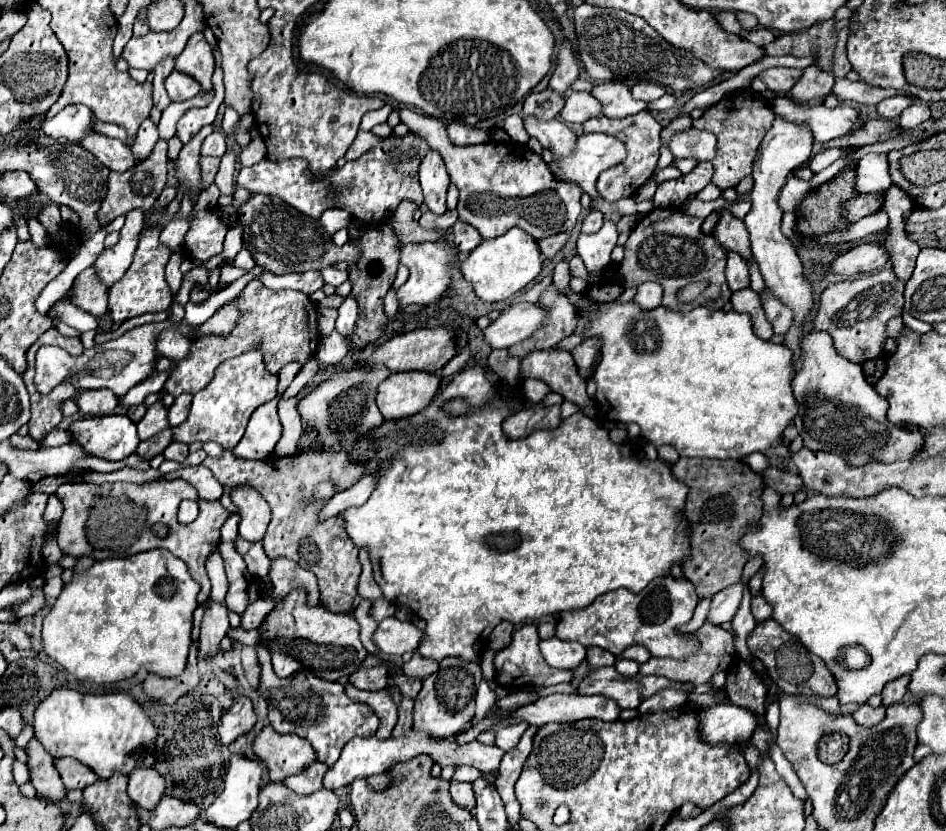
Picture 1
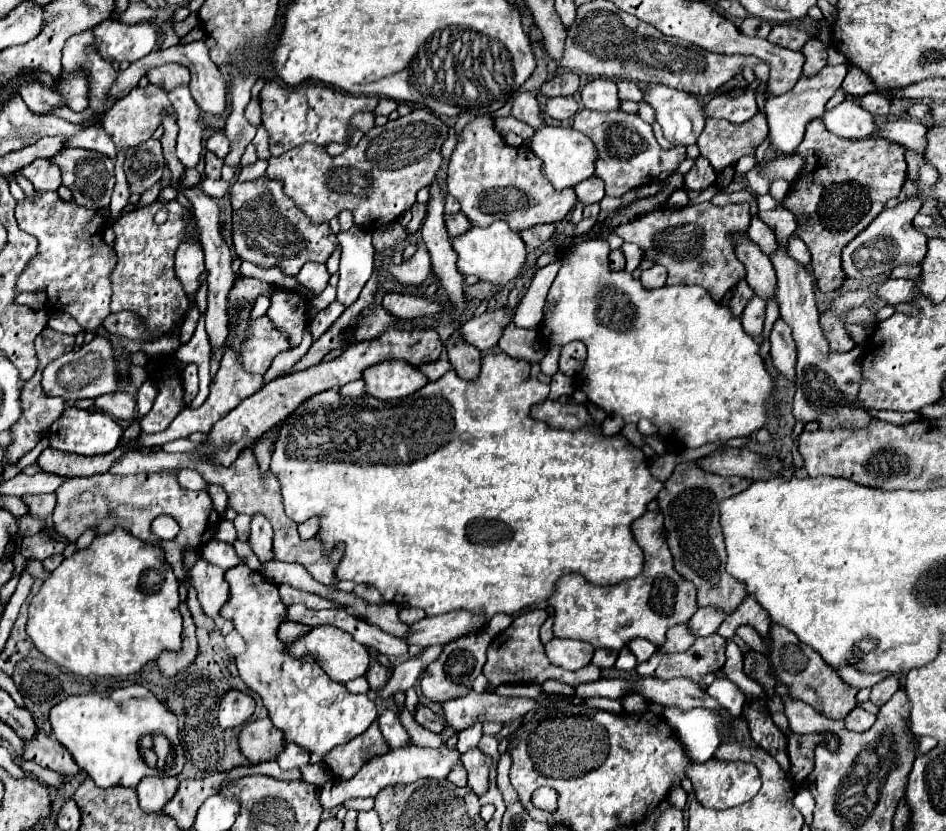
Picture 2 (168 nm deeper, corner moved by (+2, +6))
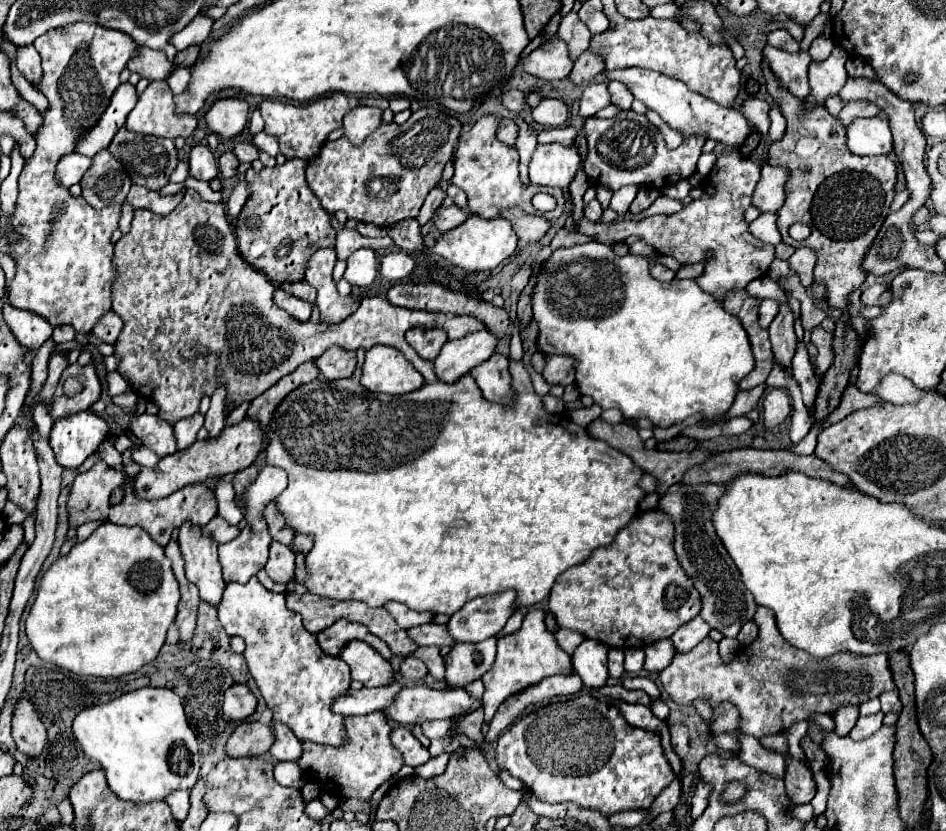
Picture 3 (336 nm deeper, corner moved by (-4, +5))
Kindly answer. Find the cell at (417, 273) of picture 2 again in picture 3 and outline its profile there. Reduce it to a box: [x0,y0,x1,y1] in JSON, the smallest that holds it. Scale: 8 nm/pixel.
[380,251,416,281]

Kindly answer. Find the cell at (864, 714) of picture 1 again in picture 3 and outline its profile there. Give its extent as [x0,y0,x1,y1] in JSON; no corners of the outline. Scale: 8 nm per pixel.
[850,713,882,741]

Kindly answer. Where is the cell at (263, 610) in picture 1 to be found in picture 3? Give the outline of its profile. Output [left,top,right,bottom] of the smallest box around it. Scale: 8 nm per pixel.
[408,647,444,681]

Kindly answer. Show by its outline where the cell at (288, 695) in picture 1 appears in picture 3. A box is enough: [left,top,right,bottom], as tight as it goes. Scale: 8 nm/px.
[218,577,350,745]

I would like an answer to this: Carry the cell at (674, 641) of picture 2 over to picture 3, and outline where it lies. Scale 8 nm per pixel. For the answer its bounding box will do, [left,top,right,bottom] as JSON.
[644,639,676,671]

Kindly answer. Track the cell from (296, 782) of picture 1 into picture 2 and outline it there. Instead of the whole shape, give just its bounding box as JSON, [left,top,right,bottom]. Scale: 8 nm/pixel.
[276,742,310,768]

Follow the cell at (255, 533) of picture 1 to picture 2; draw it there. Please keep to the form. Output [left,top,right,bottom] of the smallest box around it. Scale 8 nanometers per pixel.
[248,514,274,564]

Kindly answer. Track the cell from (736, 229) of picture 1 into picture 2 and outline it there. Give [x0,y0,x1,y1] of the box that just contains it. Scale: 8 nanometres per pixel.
[734,238,776,300]

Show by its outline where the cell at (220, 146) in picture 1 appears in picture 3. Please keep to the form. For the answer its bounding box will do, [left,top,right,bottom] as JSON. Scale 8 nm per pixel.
[234,141,258,163]

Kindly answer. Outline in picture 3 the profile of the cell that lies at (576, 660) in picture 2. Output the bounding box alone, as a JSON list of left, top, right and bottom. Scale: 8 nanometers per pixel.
[570,639,608,689]

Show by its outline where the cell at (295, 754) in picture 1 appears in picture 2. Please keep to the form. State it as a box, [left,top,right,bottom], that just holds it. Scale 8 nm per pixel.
[238,718,284,764]

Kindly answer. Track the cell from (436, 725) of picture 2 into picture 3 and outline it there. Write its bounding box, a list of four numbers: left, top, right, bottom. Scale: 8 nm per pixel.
[452,709,486,751]

